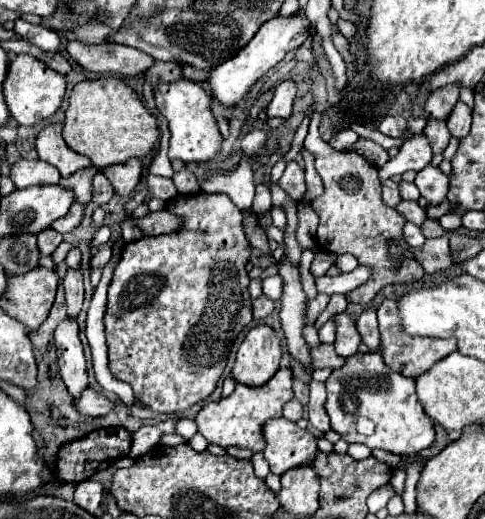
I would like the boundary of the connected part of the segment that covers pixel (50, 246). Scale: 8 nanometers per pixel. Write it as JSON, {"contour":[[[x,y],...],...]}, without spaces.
{"contour":[[[45,229],[43,233],[37,235],[37,245],[39,245],[39,251],[41,255],[51,255],[63,241],[63,235],[57,233],[55,229]]]}

